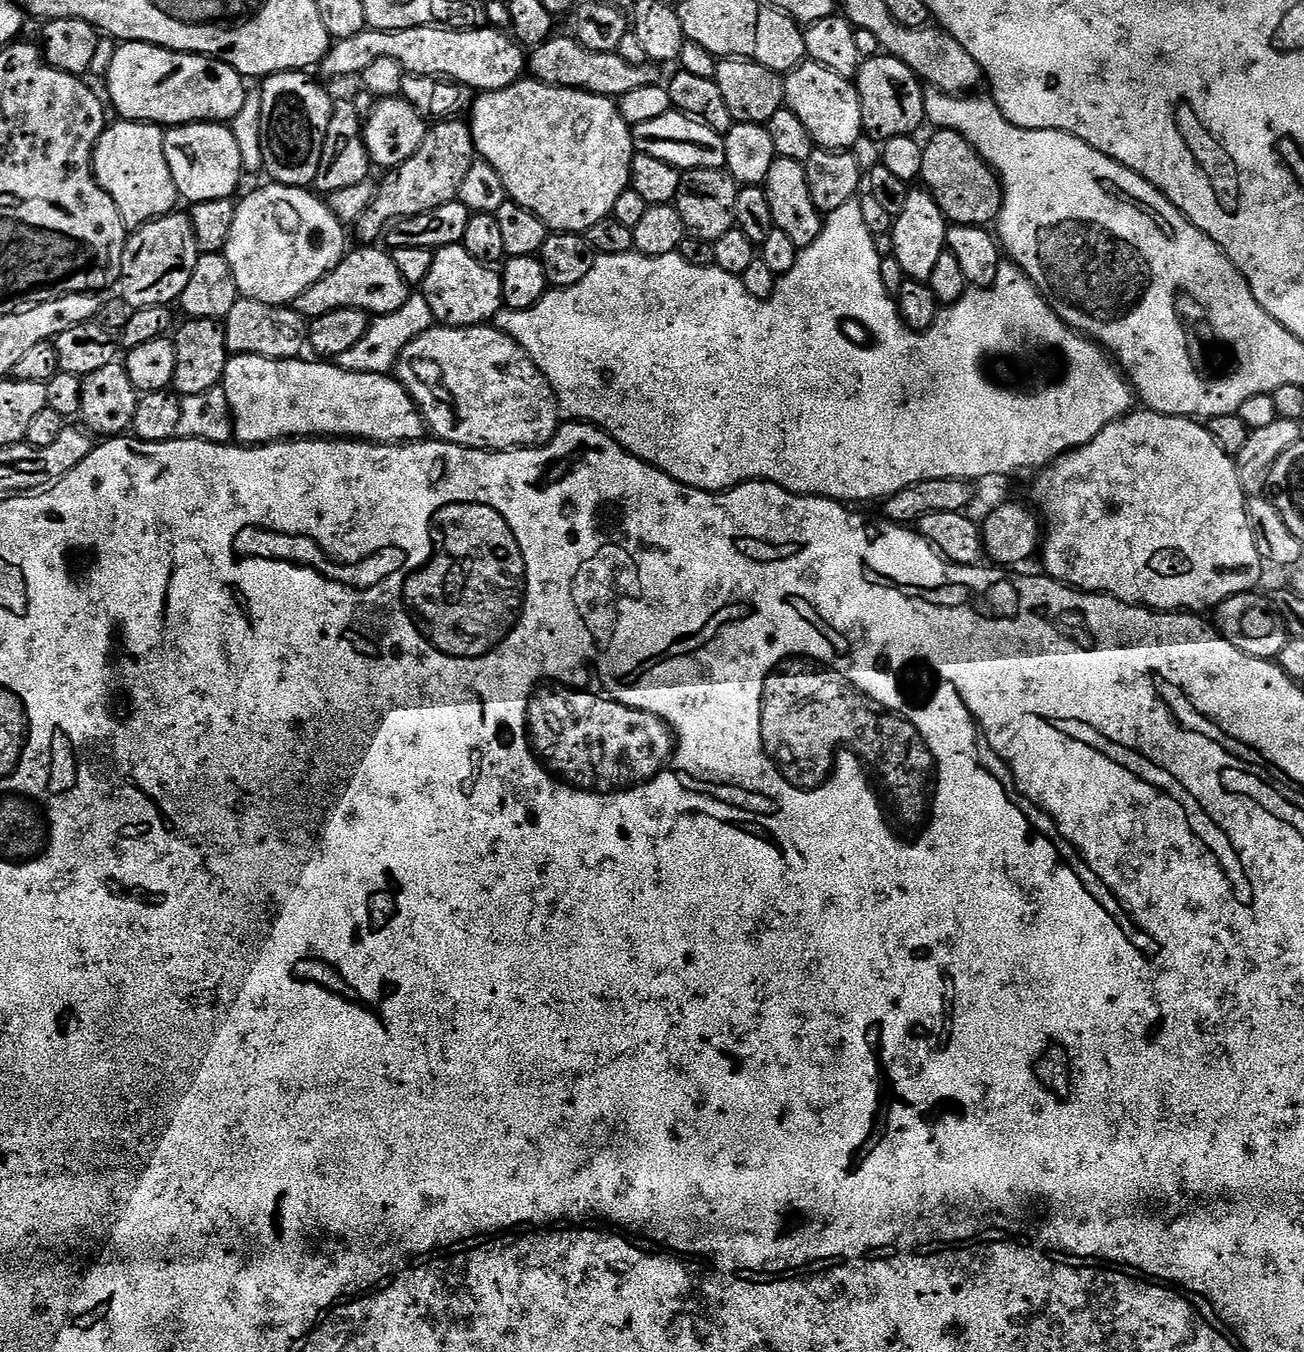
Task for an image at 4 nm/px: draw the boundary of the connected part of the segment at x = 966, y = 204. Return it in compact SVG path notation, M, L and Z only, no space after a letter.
M949 128L933 131L929 140L923 141L922 170L919 183L938 202L938 210L942 210L944 219L949 225L978 226L988 228L1000 219L1000 211L1004 205L1004 187L990 165L958 134Z

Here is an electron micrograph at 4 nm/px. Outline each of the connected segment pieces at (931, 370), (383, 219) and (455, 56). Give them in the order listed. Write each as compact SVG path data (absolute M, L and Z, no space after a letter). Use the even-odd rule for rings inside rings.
M853 202L853 203L851 203L851 204L847 204L847 205L846 205L846 206L838 206L838 210L834 210L834 211L833 211L833 212L829 212L829 213L827 213L827 216L826 216L826 219L825 219L825 222L824 222L824 228L823 228L823 229L822 229L822 231L821 231L821 232L820 232L820 233L819 233L819 234L818 234L818 238L817 238L817 239L816 239L816 241L814 241L814 242L813 242L813 243L812 243L812 244L811 244L811 246L809 246L809 247L808 247L808 248L806 248L806 249L803 249L803 251L801 251L801 253L800 253L800 256L799 256L799 257L798 257L798 258L797 258L797 259L796 259L796 261L795 261L795 262L794 262L794 270L790 270L790 271L789 271L789 272L788 272L788 273L787 273L787 274L785 274L785 275L784 275L784 276L782 276L782 277L779 277L779 279L777 279L777 282L776 282L776 289L775 289L775 290L774 290L774 294L773 294L773 295L772 295L772 297L770 297L770 298L769 298L769 299L768 299L768 300L759 300L759 299L758 299L758 298L754 298L754 297L753 297L753 296L752 296L752 295L751 295L751 294L750 294L750 290L746 290L746 286L742 286L742 282L741 282L741 281L740 281L740 277L739 277L739 276L735 276L735 275L734 275L734 274L726 274L726 270L722 270L722 269L721 269L721 268L717 268L717 267L715 267L715 268L703 268L703 267L702 267L702 266L694 266L694 265L693 265L693 264L691 264L691 263L690 263L690 262L686 262L686 258L682 258L682 257L681 257L681 256L680 256L680 254L679 254L679 252L671 252L671 253L670 253L670 254L666 254L666 255L665 255L665 256L644 256L644 255L643 255L643 254L641 254L641 253L640 253L640 252L637 252L637 251L635 251L635 250L633 250L633 251L630 251L630 252L627 252L627 253L626 253L626 254L618 254L618 255L617 255L617 256L602 256L602 255L597 255L597 258L596 258L596 261L595 261L595 262L594 262L594 270L590 270L590 274L586 274L586 278L582 278L582 282L578 282L578 283L577 283L577 284L575 284L575 285L574 285L574 286L570 286L570 287L569 287L569 288L557 288L557 289L555 289L555 290L549 290L549 291L548 291L548 293L547 293L547 294L546 294L546 295L544 295L544 296L543 296L543 298L541 298L541 299L540 299L540 300L539 300L539 301L538 301L538 303L537 303L537 304L535 304L535 305L534 305L534 306L530 306L530 310L514 310L514 311L513 311L513 312L509 312L509 311L507 311L507 310L501 310L501 312L499 312L499 313L498 313L498 314L497 314L497 315L496 315L496 318L495 318L495 321L494 321L494 324L495 324L495 327L497 327L497 328L499 328L499 329L500 329L500 331L501 331L501 332L504 332L504 333L506 333L506 335L508 335L508 336L509 336L509 337L510 337L510 338L514 338L514 339L515 339L515 340L517 340L517 341L518 341L518 342L519 342L519 343L520 343L520 345L521 345L521 346L522 346L522 350L526 350L526 351L527 351L527 352L528 352L528 353L529 353L529 354L530 354L530 358L531 358L531 359L532 359L532 360L533 360L533 361L534 361L534 363L536 363L536 365L537 365L537 366L538 366L538 370L539 370L539 371L540 371L540 373L541 373L541 374L543 374L543 376L544 376L544 377L546 377L546 378L547 378L547 379L548 379L548 381L549 381L549 382L550 382L550 386L551 386L551 387L552 387L552 389L553 389L553 390L554 390L554 394L555 394L555 395L556 395L556 400L557 400L557 401L558 401L558 403L560 403L560 411L561 411L561 413L563 413L563 415L564 415L564 416L565 416L565 417L567 417L567 419L568 419L568 420L569 420L569 421L572 421L572 422L583 422L583 423L585 423L585 424L595 424L595 425L596 425L596 427L597 427L597 428L600 428L600 429L601 429L601 430L602 430L602 431L603 431L603 432L606 432L606 433L608 433L608 435L610 435L610 436L613 436L613 438L615 438L615 440L616 440L616 441L617 441L617 442L619 442L619 443L620 443L620 444L621 444L621 445L622 445L622 446L623 446L623 447L624 447L624 448L625 448L625 450L627 450L627 451L628 451L628 452L629 452L629 454L630 454L630 455L631 455L631 456L636 456L636 457L637 457L637 458L638 458L638 459L640 459L640 460L644 460L644 461L646 461L646 463L648 463L648 464L649 464L649 465L650 465L650 466L654 466L654 467L655 467L655 468L657 468L657 469L658 469L658 470L662 470L662 471L663 471L663 472L665 472L665 474L667 474L667 476L669 476L669 477L670 477L670 478L674 478L674 479L675 479L675 480L677 480L677 482L679 482L679 483L680 483L680 484L685 484L685 485L686 485L686 486L690 486L690 487L691 487L691 488L697 488L697 489L698 489L698 490L702 490L702 491L703 491L703 492L726 492L726 491L728 491L728 489L729 489L729 488L736 488L736 487L738 487L738 486L739 486L739 484L749 484L749 482L750 482L750 481L751 481L751 480L767 480L767 481L768 481L768 483L770 483L770 484L777 484L777 485L778 485L778 487L779 487L779 488L784 488L784 489L786 489L786 490L787 490L787 492L794 492L794 493L796 493L796 495L797 495L797 496L821 496L821 497L822 497L822 498L826 498L826 499L827 499L827 500L839 500L839 501L841 501L841 502L847 502L847 503L848 503L848 504L849 504L849 505L852 505L852 506L856 506L856 505L859 505L859 504L856 504L856 503L858 503L858 502L859 502L859 500L877 500L877 502L883 502L883 501L885 501L885 500L887 500L887 499L888 499L888 497L890 497L890 496L893 496L893 495L894 495L894 494L898 494L898 493L899 493L899 492L901 492L901 491L902 491L902 490L906 490L906 486L910 486L910 485L911 485L911 484L917 484L917 483L918 483L918 482L926 482L926 481L927 481L927 480L933 480L933 479L934 479L934 478L954 478L954 479L955 479L955 480L967 480L967 481L969 481L969 482L977 482L977 481L976 481L976 480L984 480L984 479L986 479L986 478L987 478L987 476L1008 476L1008 475L1010 475L1010 474L1011 474L1011 472L1024 472L1024 471L1026 471L1026 470L1027 470L1027 468L1036 468L1036 469L1035 469L1035 470L1043 470L1043 469L1045 469L1045 468L1047 468L1047 467L1048 467L1048 465L1049 465L1049 464L1051 464L1051 463L1052 463L1052 461L1053 461L1053 460L1057 460L1057 459L1058 459L1058 457L1059 457L1059 456L1060 456L1060 455L1062 455L1062 453L1064 453L1064 452L1073 452L1073 451L1074 451L1074 450L1075 450L1075 448L1080 448L1080 447L1081 447L1081 446L1082 446L1082 445L1084 445L1084 444L1085 444L1085 443L1086 443L1086 442L1090 442L1090 441L1091 441L1091 440L1093 440L1093 439L1094 439L1094 438L1098 438L1098 434L1099 434L1099 433L1100 433L1100 432L1101 432L1101 431L1102 431L1102 429L1103 429L1103 428L1104 428L1104 427L1105 427L1105 426L1106 426L1106 425L1107 425L1107 424L1109 424L1109 423L1110 423L1110 422L1114 422L1114 421L1115 421L1115 420L1117 420L1117 419L1118 419L1118 418L1122 418L1122 417L1123 417L1123 416L1127 416L1127 415L1128 415L1128 413L1129 413L1129 412L1131 412L1131 411L1133 411L1133 408L1134 408L1134 389L1133 389L1133 387L1132 387L1132 385L1131 385L1131 384L1129 384L1129 383L1128 383L1128 381L1127 381L1127 379L1126 379L1126 377L1125 377L1125 375L1124 375L1124 373L1123 373L1123 371L1121 371L1121 369L1120 369L1120 368L1119 368L1119 367L1117 367L1117 365L1116 365L1116 364L1115 364L1115 363L1114 363L1114 360L1113 360L1113 357L1112 357L1112 356L1111 356L1111 355L1109 355L1109 353L1107 353L1107 352L1105 352L1105 351L1104 351L1104 349L1103 349L1103 348L1101 348L1101 347L1100 347L1100 345L1098 345L1098 344L1095 344L1095 343L1094 343L1094 341L1092 341L1092 340L1090 340L1090 339L1088 339L1088 337L1086 337L1086 336L1084 336L1084 335L1083 335L1083 334L1082 334L1082 333L1081 333L1081 332L1076 332L1076 331L1074 331L1074 329L1073 329L1073 328L1070 328L1070 327L1069 327L1069 326L1068 326L1068 323L1067 323L1067 322L1066 322L1066 321L1065 321L1065 320L1063 320L1063 318L1061 318L1061 317L1060 317L1060 315L1059 315L1059 314L1058 314L1058 313L1056 313L1056 312L1055 312L1055 310L1054 310L1054 309L1053 309L1053 308L1052 308L1052 306L1051 306L1051 304L1049 304L1049 303L1048 303L1048 299L1046 299L1046 297L1045 297L1045 296L1044 296L1044 294L1043 294L1043 292L1041 292L1041 291L1040 291L1040 289L1039 289L1039 288L1037 288L1037 287L1036 287L1036 284L1035 284L1035 282L1034 282L1034 281L1032 281L1032 279L1031 279L1031 278L1029 278L1029 277L1028 277L1028 276L1027 276L1027 275L1026 275L1026 274L1025 274L1025 272L1023 272L1023 271L1022 271L1022 270L1021 270L1021 268L1019 268L1019 266L1017 266L1017 264L1013 264L1013 263L1011 263L1011 262L1004 262L1004 263L1001 263L1001 265L1000 265L1000 269L999 269L999 270L998 270L998 278L997 278L997 279L996 279L996 280L995 280L995 281L994 281L994 282L993 282L993 283L992 283L992 284L990 284L990 285L988 285L988 287L986 287L986 288L977 288L977 287L975 287L975 286L972 286L972 287L969 287L969 289L968 289L968 291L967 291L967 292L965 292L965 293L964 293L964 296L963 296L963 297L962 297L962 298L958 298L958 302L954 302L954 303L953 303L953 304L950 304L950 305L947 305L947 306L944 306L944 307L941 307L941 309L940 309L940 313L939 313L939 314L938 314L938 318L937 318L937 319L936 319L936 321L935 321L935 322L934 322L934 326L930 326L930 327L929 327L929 328L927 328L927 330L925 330L925 332L915 332L915 331L914 331L914 329L912 329L912 328L908 328L908 327L907 327L907 326L906 326L906 322L905 322L905 321L904 321L904 320L903 320L903 319L902 319L902 317L901 317L901 316L900 316L900 312L899 312L899 311L898 311L898 309L896 309L896 301L895 301L895 299L893 299L893 297L892 297L892 296L891 296L891 295L890 295L890 293L888 293L888 291L887 291L887 290L886 290L886 286L882 286L882 270L881 270L881 269L880 269L880 261L881 261L881 259L880 259L880 255L879 255L879 254L878 254L878 250L874 250L874 236L872 236L872 235L871 235L871 234L870 234L870 230L866 230L866 221L865 221L865 220L863 220L863 218L862 218L862 206L861 206L861 205L860 205L860 204L859 204L859 202ZM1024 343L1028 343L1028 344L1029 344L1029 346L1030 346L1030 347L1032 347L1032 348L1049 348L1049 350L1050 350L1050 351L1052 351L1052 352L1057 352L1057 354L1058 354L1058 355L1060 355L1060 356L1061 356L1061 358L1062 358L1062 359L1064 359L1064 360L1040 360L1040 361L1038 361L1038 362L1037 362L1037 364L1035 364L1035 362L1034 362L1034 361L1032 361L1032 359L1034 359L1034 358L1035 358L1035 356L1036 356L1036 352L1035 352L1035 350L1034 350L1034 349L1032 349L1032 348L1028 348L1028 349L1024 349ZM1015 352L1016 352L1016 356L1017 356L1017 358L1018 358L1018 359L1020 359L1020 360L1024 360L1024 359L1028 359L1028 361L1026 361L1026 362L1025 362L1025 364L1024 364L1024 372L1025 372L1025 374L1026 374L1026 375L1028 375L1028 380L1029 380L1029 382L1030 382L1030 383L1032 383L1032 384L1024 384L1024 385L1022 385L1022 386L1021 386L1021 388L1020 388L1020 392L1015 392L1015 390L1014 390L1014 389L1012 389L1012 388L1003 388L1003 386L1002 386L1002 385L1000 385L1000 384L995 384L995 382L994 382L994 381L992 381L992 380L991 380L991 378L990 378L990 377L988 377L988 376L987 376L987 374L986 374L986 373L984 373L984 368L983 368L983 364L984 364L984 363L986 363L986 362L987 362L987 360L988 360L988 359L990 359L990 358L991 358L991 356L1012 356L1012 355L1014 355L1014 354L1015 354Z
M453 118L433 123L422 146L418 146L418 150L406 158L406 162L391 169L384 181L379 181L370 210L366 210L366 214L362 214L362 218L354 225L354 231L364 239L361 241L365 245L375 245L379 241L376 239L379 236L381 239L387 233L392 221L434 210L459 197L462 178L466 178L470 166L478 159L471 127L462 121L463 119Z
M437 25L414 26L410 30L378 30L365 27L364 31L333 43L322 61L328 76L356 76L378 62L378 58L394 58L405 73L413 76L434 76L456 80L477 93L497 92L508 88L526 72L526 52L507 31L499 27L458 30Z

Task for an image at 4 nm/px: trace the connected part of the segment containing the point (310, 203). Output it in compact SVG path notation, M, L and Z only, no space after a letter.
M268 182L265 188L250 193L244 201L241 199L237 203L234 226L230 229L230 238L226 238L222 255L226 262L230 262L230 270L234 270L234 282L243 299L288 306L295 302L298 294L314 286L314 282L318 282L327 272L332 272L334 266L344 259L344 232L345 225L315 191Z

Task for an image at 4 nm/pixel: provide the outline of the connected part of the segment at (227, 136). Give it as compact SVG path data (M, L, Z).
M220 122L177 124L165 131L164 149L177 193L183 199L185 196L189 205L230 200L237 195L235 192L240 184L240 172L245 171L245 166L242 150L238 150L238 142L231 127Z

